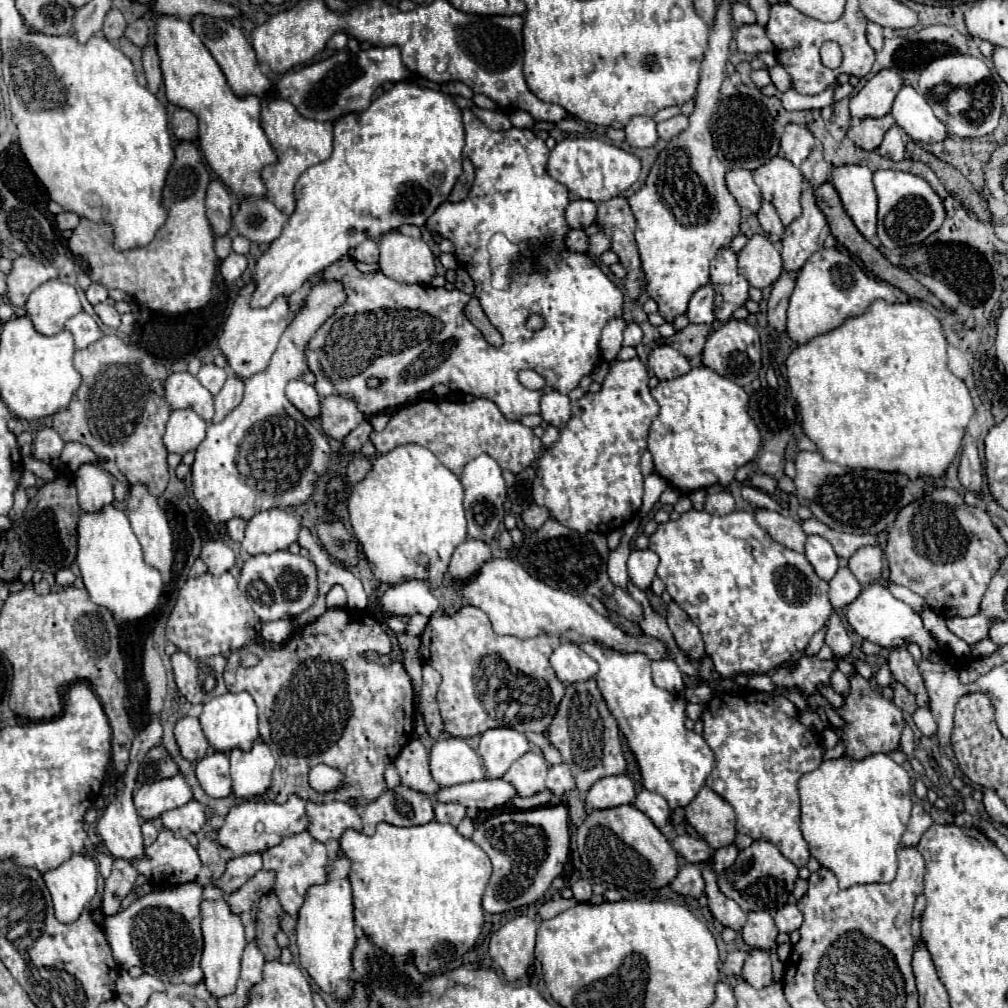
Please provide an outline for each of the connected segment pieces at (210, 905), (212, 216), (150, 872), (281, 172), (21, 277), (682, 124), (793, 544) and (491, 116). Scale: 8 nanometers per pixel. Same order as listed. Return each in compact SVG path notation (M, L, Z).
M205 888L203 892L203 938L205 938L205 948L201 956L201 970L203 970L203 982L207 990L219 1000L225 998L227 994L235 992L235 984L239 978L241 970L241 956L245 948L245 934L243 934L243 922L239 916L235 916L229 910L227 896L217 890L217 888Z
M213 180L207 188L207 218L215 236L231 230L231 194L219 180Z
M167 828L159 832L157 842L145 848L145 854L149 860L135 862L137 872L163 886L191 882L201 870L201 860L189 840L177 838Z
M271 96L271 98L265 98L265 100L261 102L261 126L263 126L265 134L267 134L273 150L277 152L277 162L271 164L271 166L265 166L263 172L261 172L263 184L265 184L265 188L267 188L267 200L273 202L283 214L289 216L289 214L295 212L295 182L299 180L299 176L301 176L307 168L311 168L311 166L315 166L315 164L319 164L319 162L323 162L323 160L327 160L327 158L331 156L333 124L331 124L331 122L315 122L315 120L311 120L311 118L303 118L303 116L295 110L295 106L291 106L291 102L287 102L287 100L279 98L279 96Z
M29 256L15 258L13 270L7 276L9 302L13 306L23 308L29 294L51 278L57 278L57 270L53 266L35 266L35 260L29 258Z
M677 114L677 116L673 116L673 118L665 120L665 122L659 122L659 124L657 124L659 138L661 138L661 140L671 140L673 136L681 134L681 132L687 128L687 122L689 122L689 118L683 116L683 114Z
M757 510L755 520L769 532L769 536L775 542L779 542L779 544L783 544L783 546L787 546L799 554L805 552L807 534L803 532L801 522L797 522L793 518L785 518L781 514L769 512L769 510Z
M473 108L473 112L495 132L505 132L511 128L509 118L503 112L491 112L491 110L483 110L483 108Z

